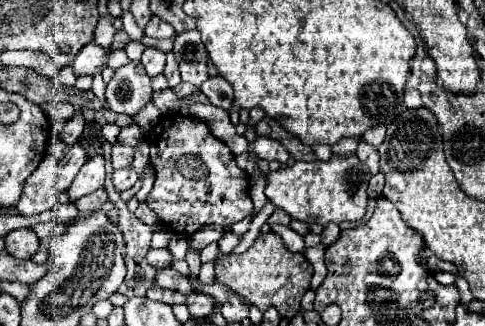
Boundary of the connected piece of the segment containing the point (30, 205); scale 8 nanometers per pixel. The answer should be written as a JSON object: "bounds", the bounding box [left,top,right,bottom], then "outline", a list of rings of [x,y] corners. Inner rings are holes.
{"bounds":[17,155,59,215],"outline":[[[49,155],[45,161],[41,161],[41,165],[25,183],[23,195],[17,203],[17,211],[21,215],[37,215],[57,207],[59,191],[55,187],[55,175],[57,175],[57,159]]]}

